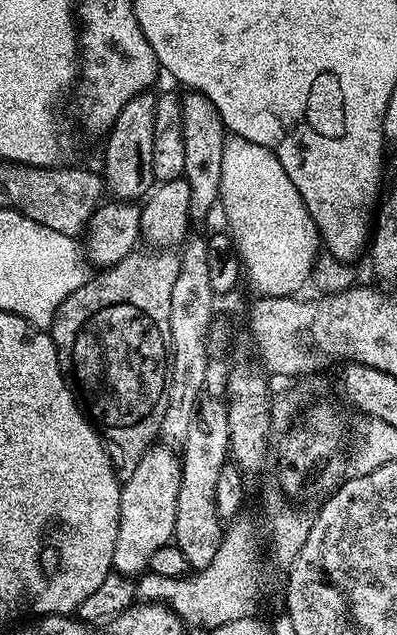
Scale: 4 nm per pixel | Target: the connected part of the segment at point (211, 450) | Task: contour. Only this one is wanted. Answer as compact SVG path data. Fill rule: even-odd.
M222 401L207 402L198 407L195 422L187 429L187 437L181 443L181 492L177 494L177 520L173 544L181 548L188 567L192 571L209 568L213 556L217 556L217 548L221 548L225 533L224 519L217 512L217 480L221 480L221 472L229 464L231 445L229 444L229 420L227 408Z

